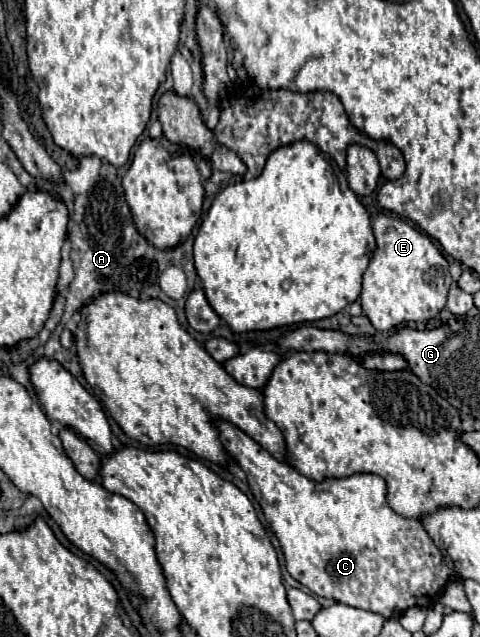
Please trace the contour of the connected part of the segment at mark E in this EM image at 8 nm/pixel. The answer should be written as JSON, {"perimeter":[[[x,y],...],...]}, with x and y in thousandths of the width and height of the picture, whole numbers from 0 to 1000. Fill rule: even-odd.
{"perimeter":[[[794,334],[777,347],[777,366],[785,375],[785,391],[765,425],[756,429],[756,454],[748,463],[756,495],[765,495],[773,510],[790,520],[910,498],[927,482],[940,447],[935,413],[923,397],[885,366],[806,334]]]}

